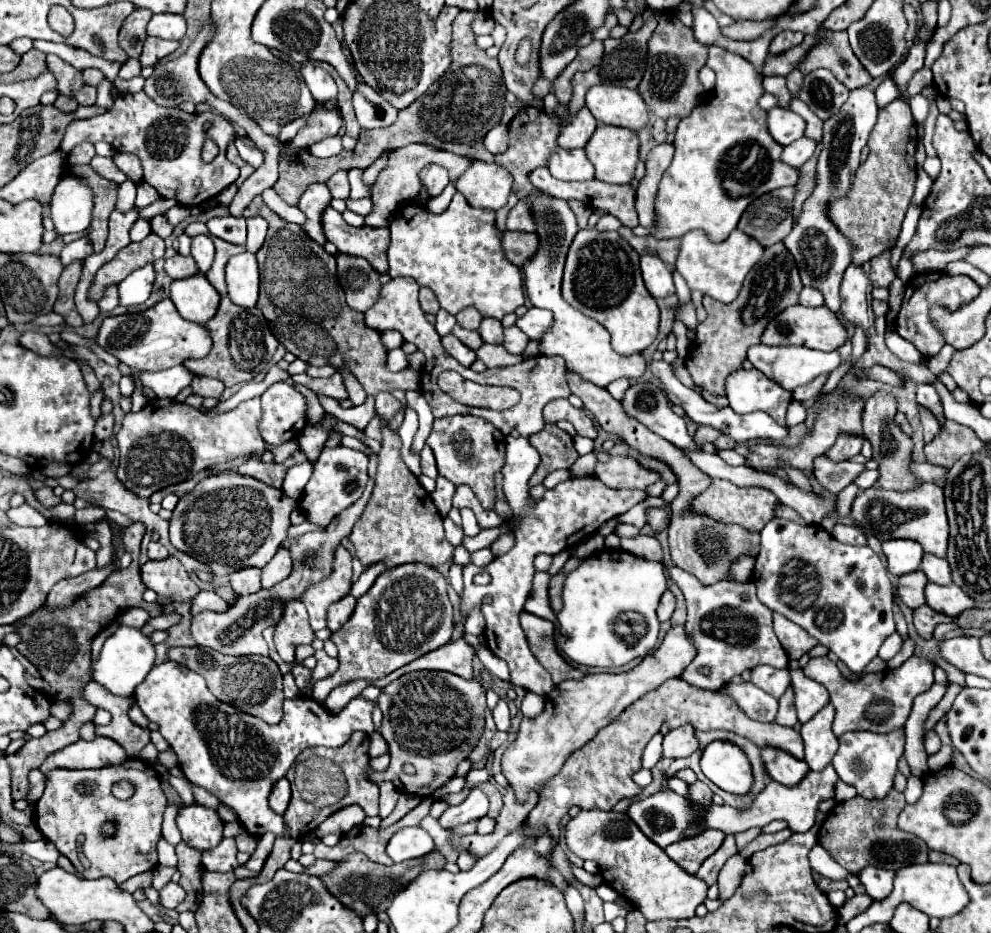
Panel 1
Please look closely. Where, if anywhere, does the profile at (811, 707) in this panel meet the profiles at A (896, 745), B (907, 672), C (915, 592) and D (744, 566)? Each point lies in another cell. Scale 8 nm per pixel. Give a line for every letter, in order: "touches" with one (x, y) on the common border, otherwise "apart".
A: apart
B: touches (818, 682)
C: apart
D: apart

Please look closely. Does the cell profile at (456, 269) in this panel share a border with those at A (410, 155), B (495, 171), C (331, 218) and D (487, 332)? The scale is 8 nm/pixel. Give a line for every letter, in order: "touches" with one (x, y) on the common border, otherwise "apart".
A: touches (398, 209)
B: touches (474, 206)
C: touches (387, 249)
D: touches (492, 317)

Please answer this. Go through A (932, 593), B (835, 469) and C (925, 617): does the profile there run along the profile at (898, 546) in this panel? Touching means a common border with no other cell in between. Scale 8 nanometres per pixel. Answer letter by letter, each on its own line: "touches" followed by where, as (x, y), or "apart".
A: apart
B: apart
C: apart

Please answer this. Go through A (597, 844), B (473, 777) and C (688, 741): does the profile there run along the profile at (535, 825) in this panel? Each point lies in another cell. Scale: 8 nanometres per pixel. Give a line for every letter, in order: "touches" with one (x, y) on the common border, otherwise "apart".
A: touches (596, 808)
B: apart
C: touches (683, 724)

